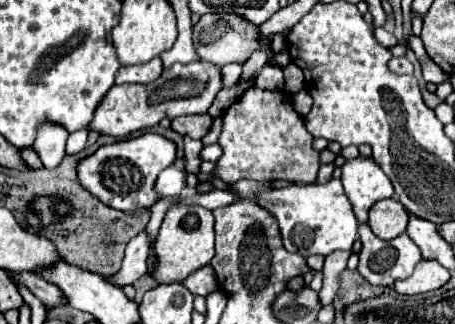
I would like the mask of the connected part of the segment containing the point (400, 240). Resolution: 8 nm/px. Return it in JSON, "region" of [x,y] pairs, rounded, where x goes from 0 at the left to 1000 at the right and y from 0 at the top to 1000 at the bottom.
{"region":[[[807,694],[789,701],[789,738],[798,750],[798,769],[789,781],[789,818],[785,836],[793,843],[793,855],[811,873],[811,880],[842,880],[842,886],[859,886],[868,867],[877,861],[895,861],[912,818],[925,806],[921,787],[921,762],[912,762],[912,750],[903,744],[903,731],[895,719],[859,738],[859,744],[842,744],[833,731],[824,731]]]}

